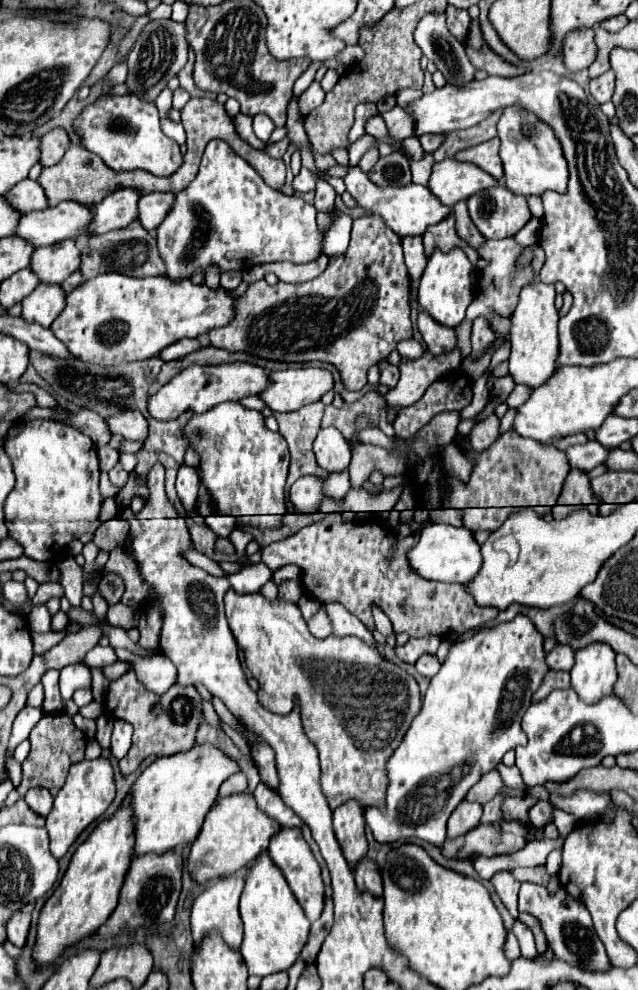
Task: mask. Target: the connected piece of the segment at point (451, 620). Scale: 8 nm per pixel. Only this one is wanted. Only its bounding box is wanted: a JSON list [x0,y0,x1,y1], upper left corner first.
[262,512,498,638]

